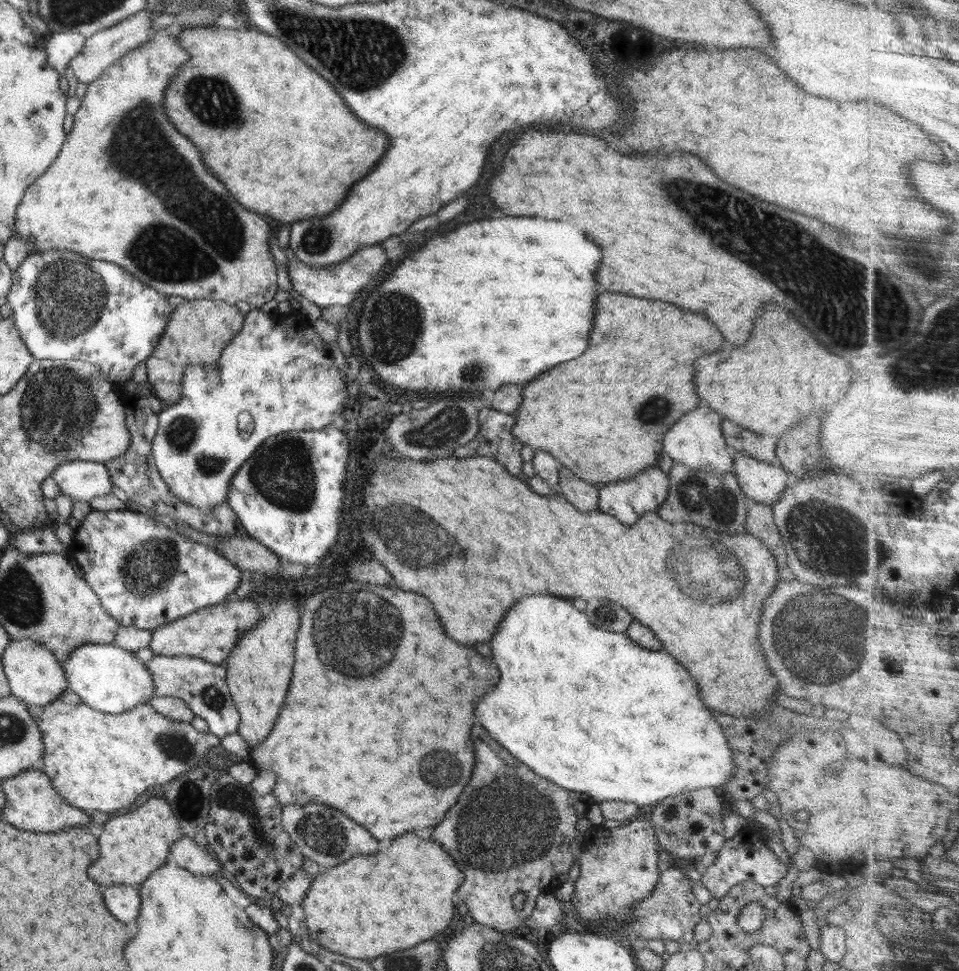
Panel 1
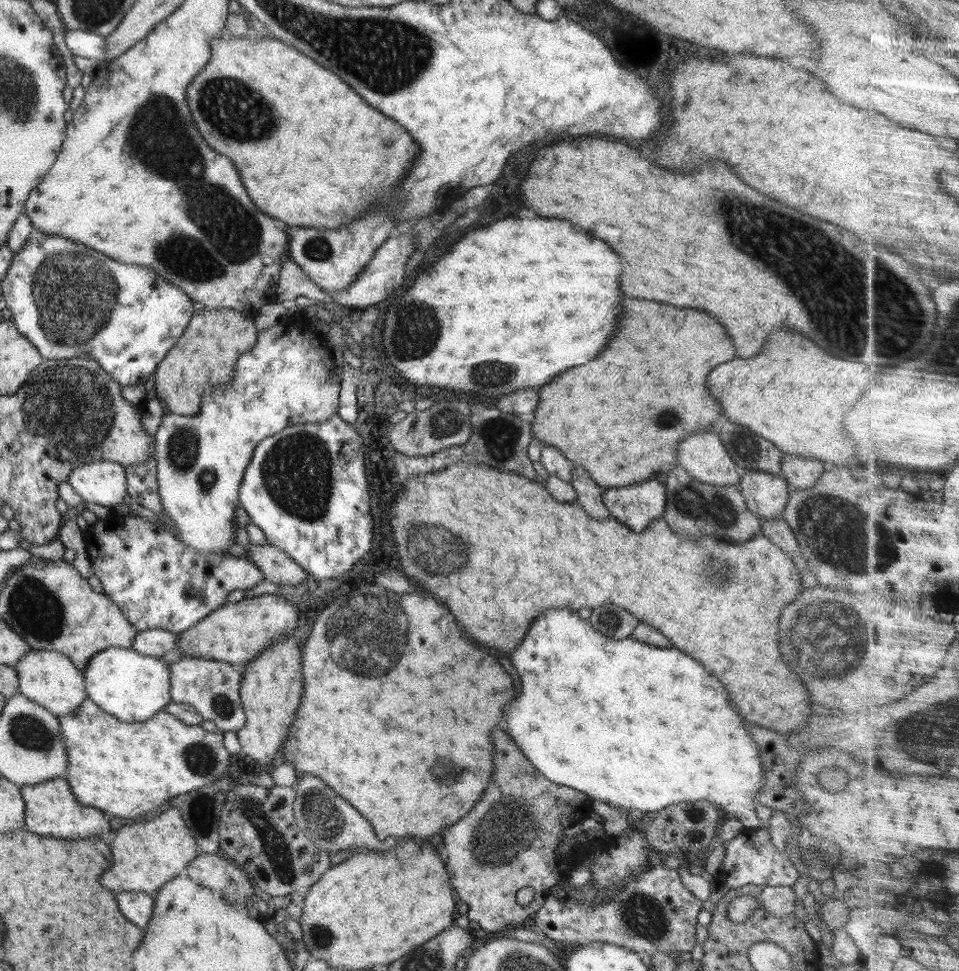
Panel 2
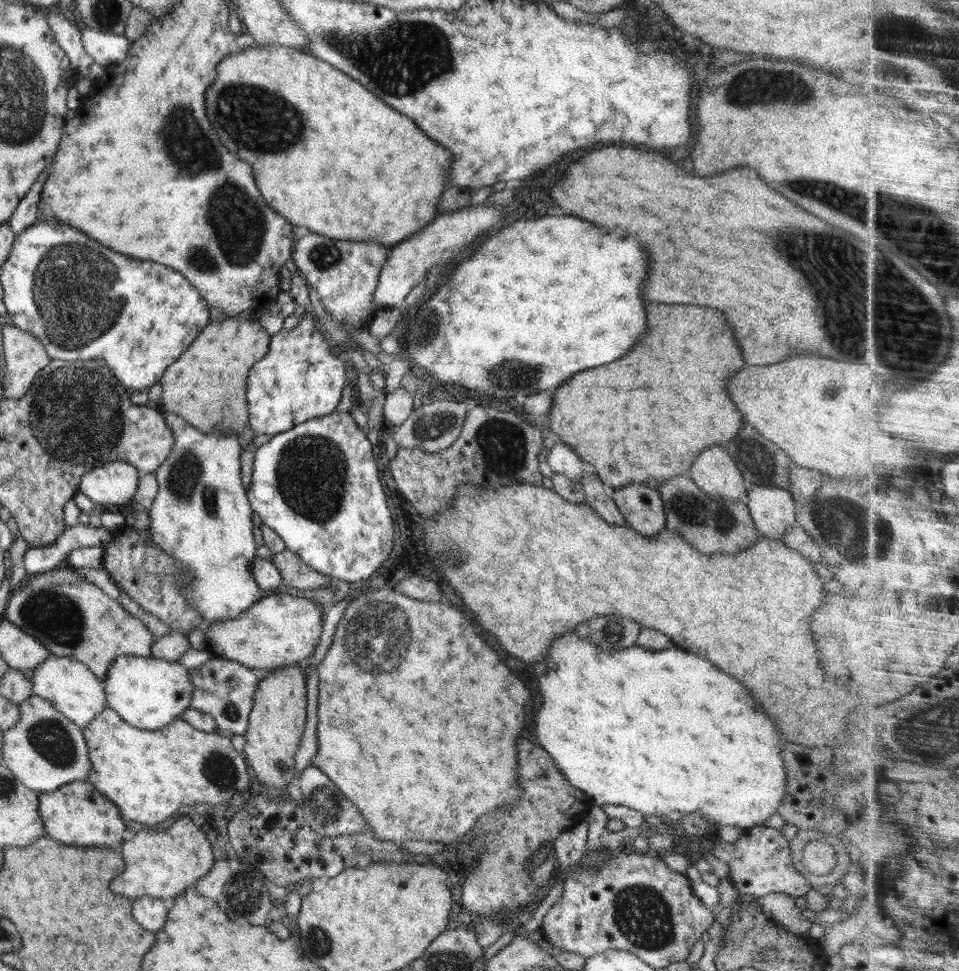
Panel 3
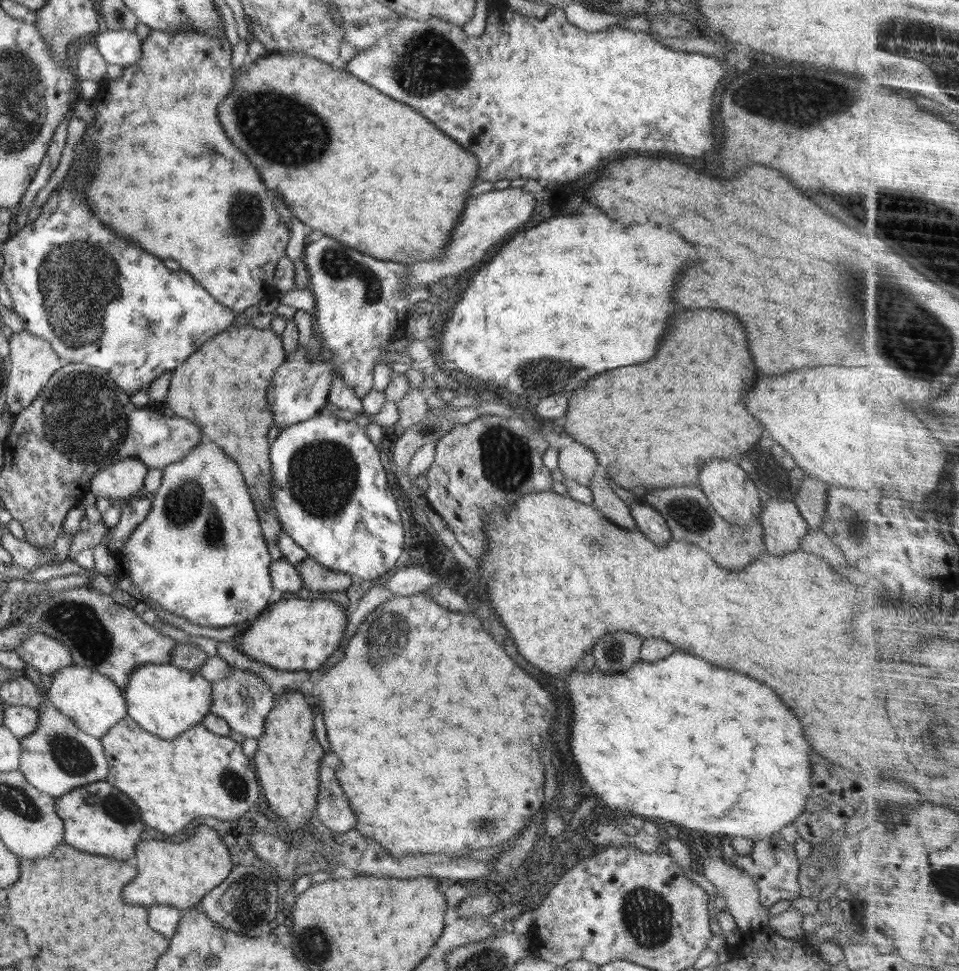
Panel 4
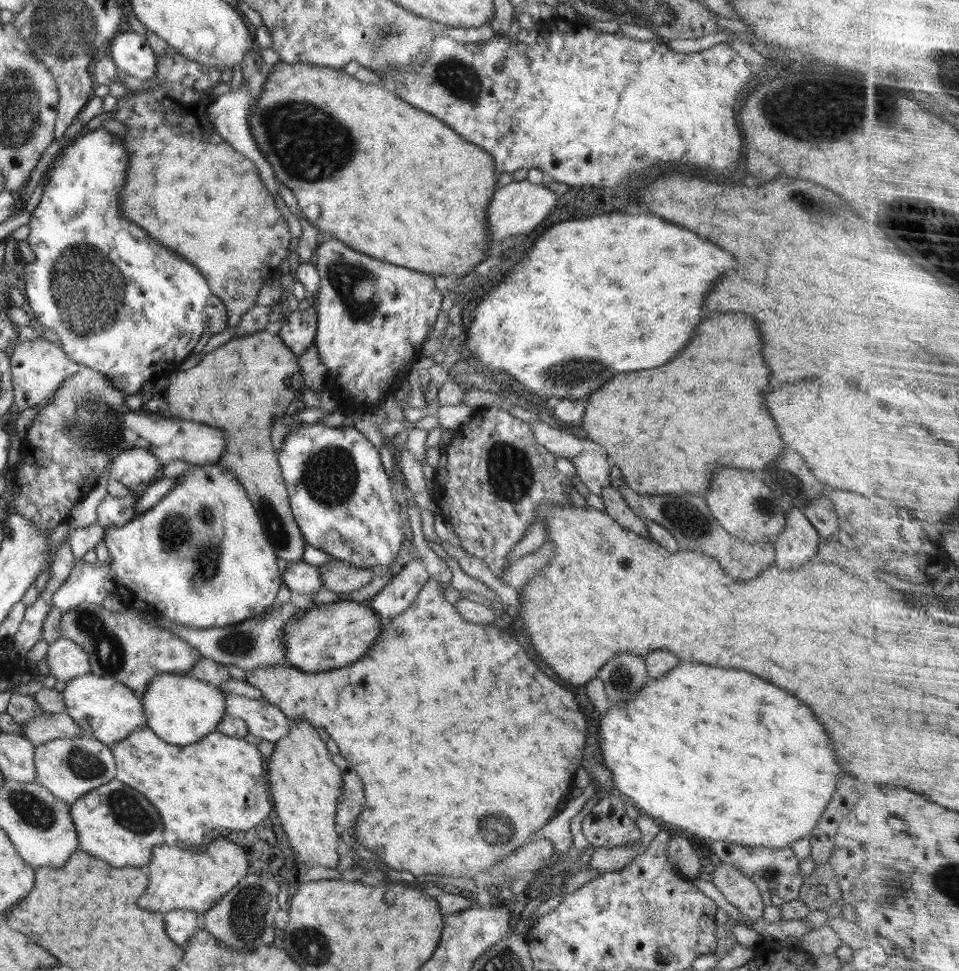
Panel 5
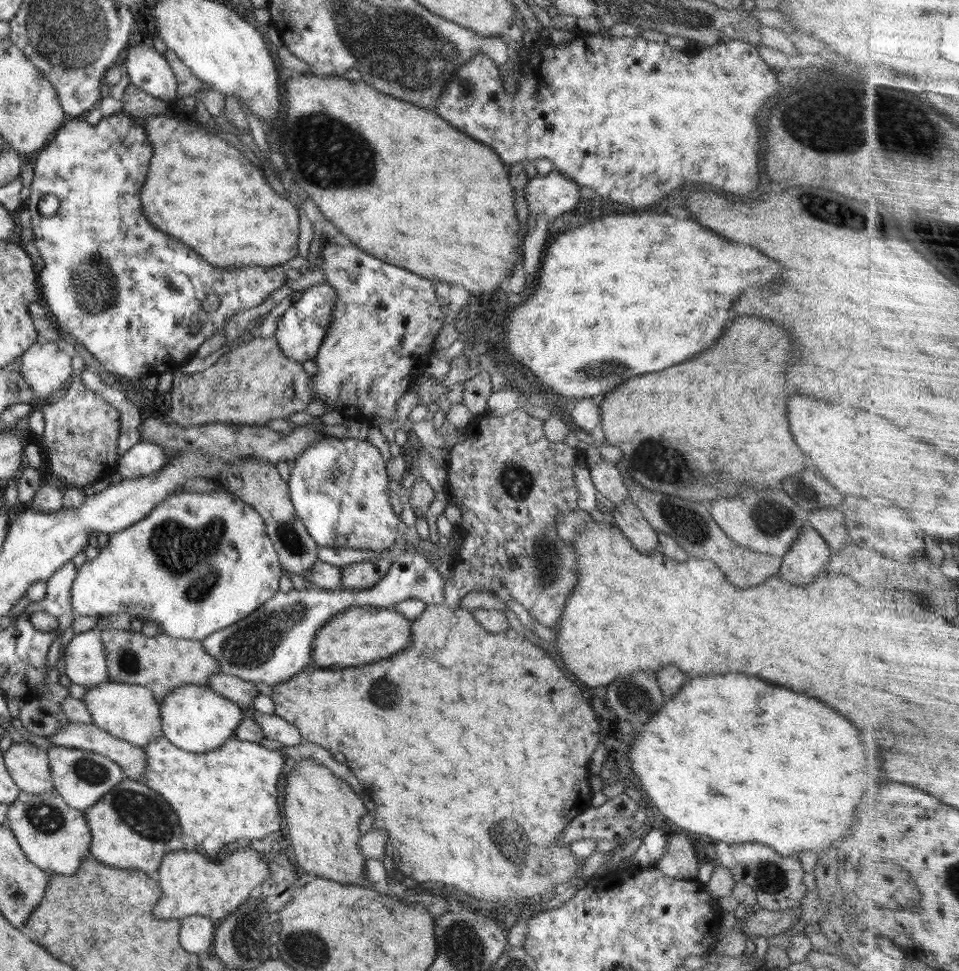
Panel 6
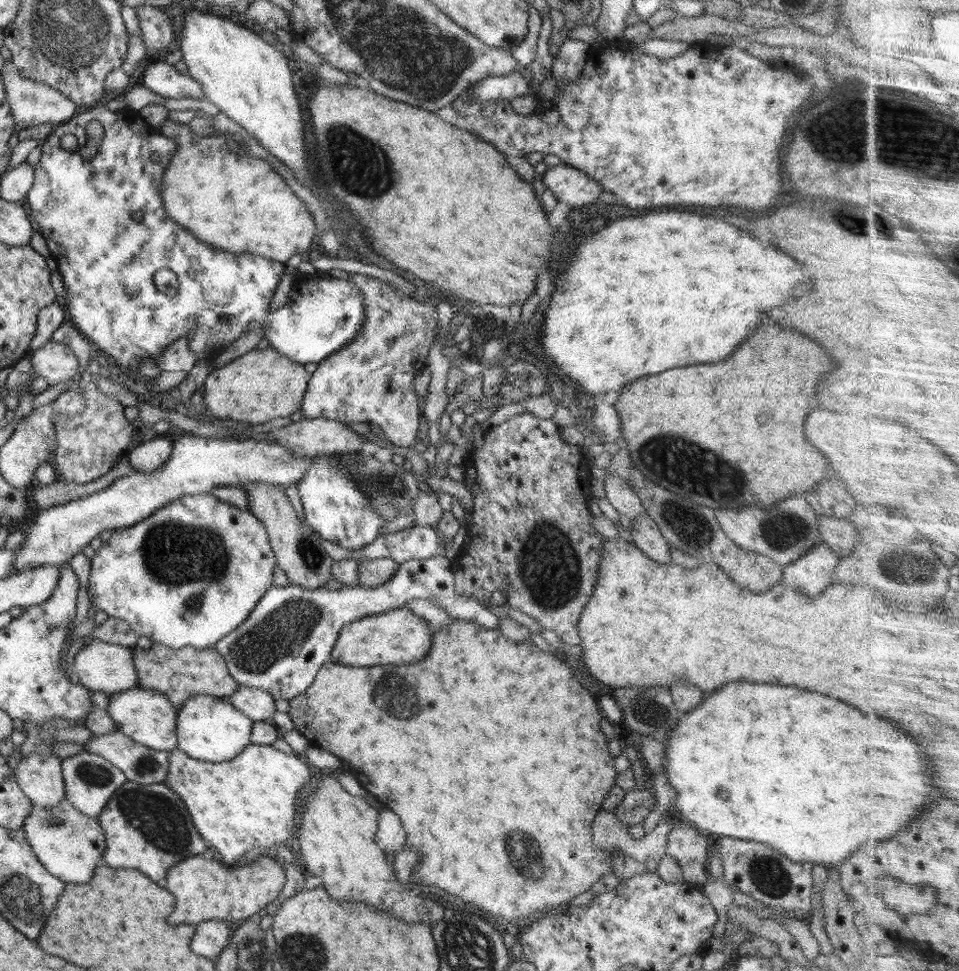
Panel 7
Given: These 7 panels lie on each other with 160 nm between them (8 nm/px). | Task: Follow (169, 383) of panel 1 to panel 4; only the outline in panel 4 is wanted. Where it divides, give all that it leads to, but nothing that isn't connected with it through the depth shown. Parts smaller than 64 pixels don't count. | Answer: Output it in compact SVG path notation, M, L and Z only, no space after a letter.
M253 322L240 328L233 324L209 338L173 370L169 391L165 398L167 406L174 415L191 420L198 425L204 438L216 443L239 466L259 516L260 529L264 538L277 546L280 534L284 530L277 519L271 495L273 482L267 434L273 426L273 414L267 405L267 388L275 375L275 370L285 361L285 356L281 337L271 328L267 329L262 323Z

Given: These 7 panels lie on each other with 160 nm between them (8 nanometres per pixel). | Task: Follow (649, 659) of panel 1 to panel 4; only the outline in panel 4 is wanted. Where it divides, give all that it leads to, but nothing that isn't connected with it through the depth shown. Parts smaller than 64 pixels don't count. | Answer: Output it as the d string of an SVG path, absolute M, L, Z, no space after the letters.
M674 652L664 660L658 660L654 664L650 662L638 662L636 666L622 671L606 675L596 668L592 671L582 672L580 668L573 670L564 677L564 684L568 690L568 698L572 704L570 714L570 726L568 726L568 746L574 759L578 772L582 774L585 783L590 786L595 796L600 799L600 808L611 811L624 810L629 815L635 814L643 817L654 817L661 821L676 824L686 828L708 834L727 837L744 837L745 839L760 840L779 832L781 828L792 825L797 816L805 809L806 800L811 793L813 772L808 762L810 746L802 734L802 724L796 720L796 716L780 702L776 692L768 688L766 684L760 684L748 676L736 674L732 670L716 668L708 662L704 662L698 656L686 656L682 652Z

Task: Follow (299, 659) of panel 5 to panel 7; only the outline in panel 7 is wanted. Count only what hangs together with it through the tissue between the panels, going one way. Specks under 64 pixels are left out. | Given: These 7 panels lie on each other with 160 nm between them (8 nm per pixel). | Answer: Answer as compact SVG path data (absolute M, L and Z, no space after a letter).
M404 606L385 613L366 615L345 624L337 636L330 661L352 667L414 664L428 656L432 639L433 631L428 622Z

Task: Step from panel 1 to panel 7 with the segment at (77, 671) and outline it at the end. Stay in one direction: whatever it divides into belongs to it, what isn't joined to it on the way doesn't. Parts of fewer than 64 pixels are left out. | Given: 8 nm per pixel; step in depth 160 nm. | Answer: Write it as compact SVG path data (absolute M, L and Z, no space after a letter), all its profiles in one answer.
M194 695L177 709L177 747L196 760L222 762L232 760L250 742L253 720L237 709L229 700L210 695Z

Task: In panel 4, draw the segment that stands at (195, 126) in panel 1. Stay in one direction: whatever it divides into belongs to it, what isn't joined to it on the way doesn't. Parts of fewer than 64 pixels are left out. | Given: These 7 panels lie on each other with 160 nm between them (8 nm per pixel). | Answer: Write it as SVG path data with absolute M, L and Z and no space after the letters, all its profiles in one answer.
M271 52L264 58L258 58L256 62L247 61L236 74L232 90L220 104L217 118L232 144L236 144L236 148L240 148L240 152L244 152L248 160L254 164L254 168L260 172L267 191L276 192L274 196L278 196L284 202L294 218L306 226L307 231L320 230L347 247L377 257L378 260L396 261L407 265L441 257L470 198L466 192L479 182L478 158L464 150L450 136L446 136L430 120L409 108L407 104L378 92L372 85L356 79L347 71L336 70L334 66L306 56L302 52Z

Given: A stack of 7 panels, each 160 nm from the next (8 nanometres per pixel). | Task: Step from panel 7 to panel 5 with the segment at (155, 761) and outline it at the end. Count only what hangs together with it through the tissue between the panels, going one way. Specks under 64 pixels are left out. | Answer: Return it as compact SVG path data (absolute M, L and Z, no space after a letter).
M65 712L42 713L21 727L23 736L35 745L59 738L93 737L90 731L81 730L76 721Z

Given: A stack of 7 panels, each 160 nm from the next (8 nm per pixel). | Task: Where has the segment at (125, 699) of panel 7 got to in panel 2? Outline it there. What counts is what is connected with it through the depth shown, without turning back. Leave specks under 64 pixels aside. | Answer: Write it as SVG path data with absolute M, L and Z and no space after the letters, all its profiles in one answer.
M30 649L13 668L17 672L18 692L56 716L75 713L84 700L88 699L83 672L76 669L76 665L60 652Z

